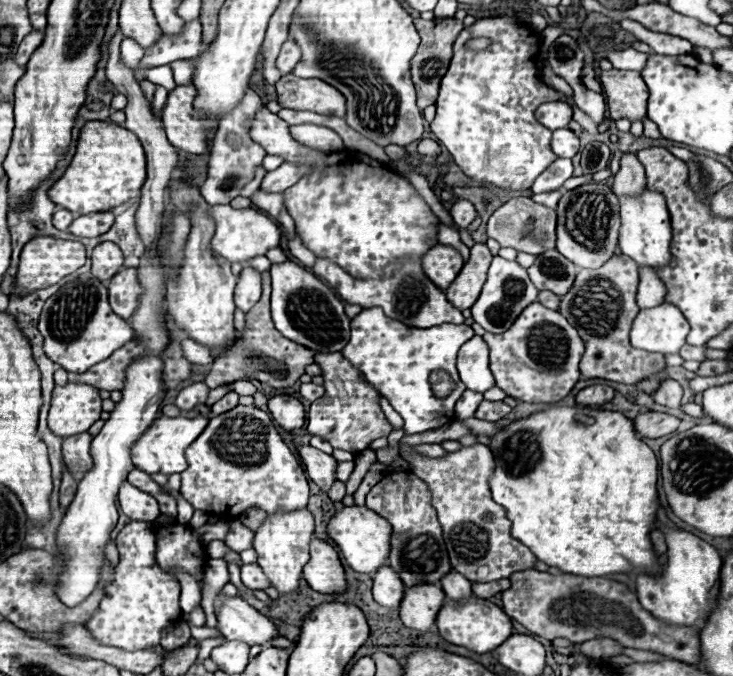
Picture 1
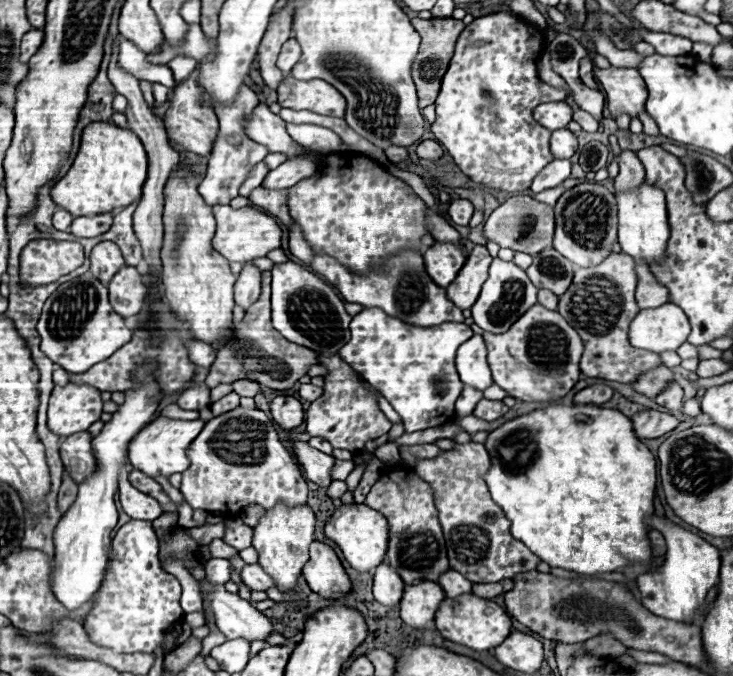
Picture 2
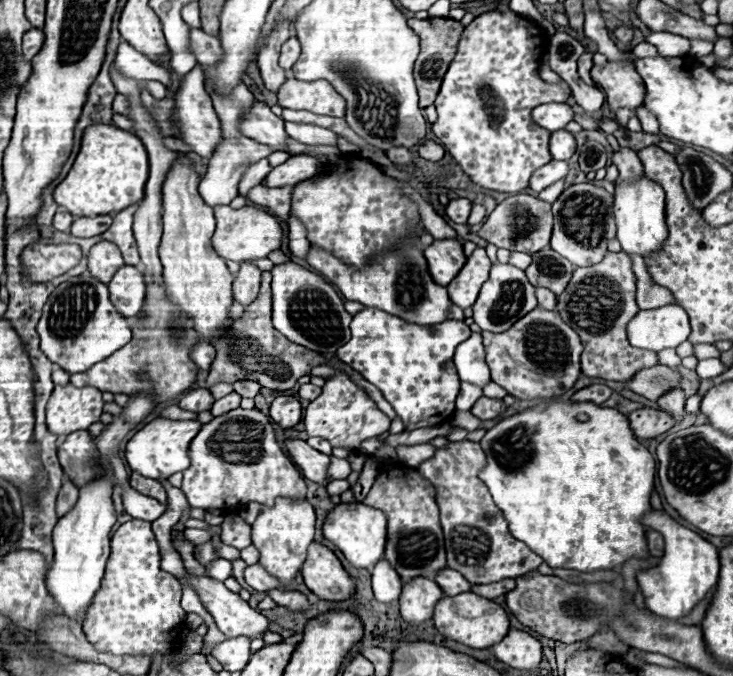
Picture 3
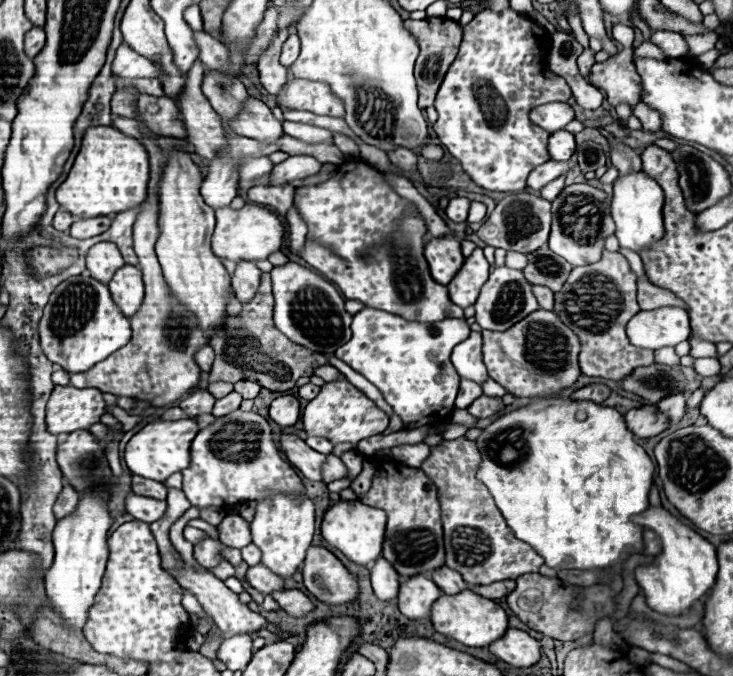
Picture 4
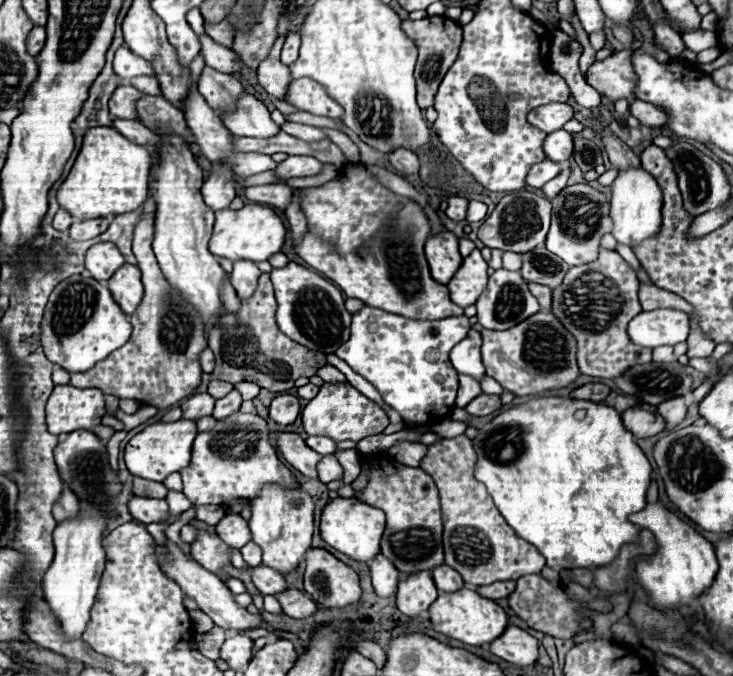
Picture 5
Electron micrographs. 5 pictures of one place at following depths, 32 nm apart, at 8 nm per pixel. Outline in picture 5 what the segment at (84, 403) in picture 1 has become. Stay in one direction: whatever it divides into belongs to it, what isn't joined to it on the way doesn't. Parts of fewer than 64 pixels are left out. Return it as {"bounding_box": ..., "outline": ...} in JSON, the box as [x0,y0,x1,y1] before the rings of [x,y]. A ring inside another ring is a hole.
{"bounding_box":[46,384,104,434],"outline":[[[70,384],[54,386],[46,404],[46,422],[52,434],[94,428],[102,424],[104,414],[104,394],[100,390],[76,390]]]}

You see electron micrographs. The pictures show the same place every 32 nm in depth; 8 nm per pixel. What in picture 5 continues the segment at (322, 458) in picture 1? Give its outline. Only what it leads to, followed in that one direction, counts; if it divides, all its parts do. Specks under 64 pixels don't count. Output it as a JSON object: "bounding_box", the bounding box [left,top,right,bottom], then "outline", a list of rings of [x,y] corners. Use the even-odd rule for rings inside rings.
{"bounding_box":[276,432,320,478],"outline":[[[276,432],[278,452],[284,456],[288,464],[292,464],[302,474],[316,478],[316,464],[320,462],[320,454],[306,446],[304,438],[296,432]]]}

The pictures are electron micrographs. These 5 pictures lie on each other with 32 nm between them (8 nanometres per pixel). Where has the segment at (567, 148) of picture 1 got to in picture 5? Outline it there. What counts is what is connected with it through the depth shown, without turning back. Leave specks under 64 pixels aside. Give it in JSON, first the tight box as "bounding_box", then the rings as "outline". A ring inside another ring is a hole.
{"bounding_box":[544,130,572,162],"outline":[[[556,130],[544,140],[544,152],[552,162],[566,162],[572,156],[572,136],[566,130]]]}

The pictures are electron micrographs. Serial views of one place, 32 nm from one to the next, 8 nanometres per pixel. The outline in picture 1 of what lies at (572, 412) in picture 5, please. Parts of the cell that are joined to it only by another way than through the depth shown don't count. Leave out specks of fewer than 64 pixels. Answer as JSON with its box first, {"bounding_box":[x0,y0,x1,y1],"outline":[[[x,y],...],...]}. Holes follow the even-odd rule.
{"bounding_box":[488,406,662,578],"outline":[[[588,406],[548,408],[548,410],[542,410],[542,412],[536,412],[536,414],[530,414],[526,418],[506,424],[500,432],[490,436],[488,448],[492,450],[492,454],[496,458],[496,468],[494,468],[492,476],[488,478],[492,498],[500,506],[506,508],[506,514],[512,520],[512,536],[516,540],[520,540],[522,544],[526,544],[536,554],[538,560],[546,562],[548,566],[556,566],[564,572],[572,572],[572,574],[586,576],[586,578],[606,576],[606,574],[626,574],[632,568],[642,568],[646,574],[662,572],[662,564],[658,562],[658,558],[652,550],[652,542],[650,542],[650,532],[652,532],[652,524],[656,520],[656,510],[658,510],[658,492],[656,492],[658,460],[656,460],[656,454],[640,438],[636,438],[632,420],[628,420],[624,414],[612,412],[612,410],[588,408]]]}

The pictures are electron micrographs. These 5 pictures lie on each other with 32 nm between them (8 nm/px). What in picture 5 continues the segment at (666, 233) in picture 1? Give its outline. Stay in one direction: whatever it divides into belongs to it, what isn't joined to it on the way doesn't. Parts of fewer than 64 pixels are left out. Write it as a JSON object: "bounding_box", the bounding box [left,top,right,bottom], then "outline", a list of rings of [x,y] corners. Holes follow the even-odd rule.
{"bounding_box":[610,168,662,246],"outline":[[[642,168],[618,170],[618,176],[612,182],[612,198],[610,198],[610,218],[614,224],[614,238],[626,246],[642,242],[646,238],[656,236],[660,230],[660,208],[662,208],[662,192],[656,180]]]}

